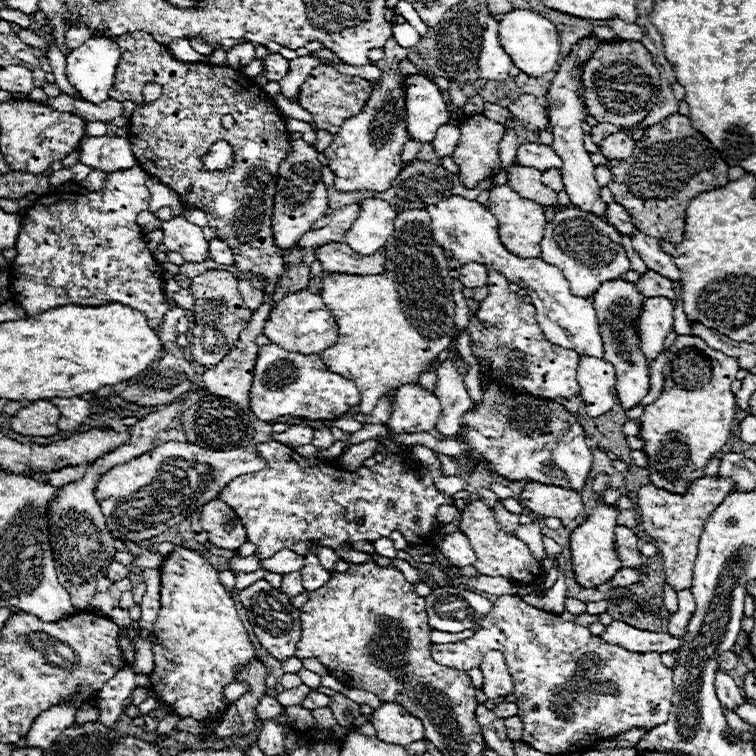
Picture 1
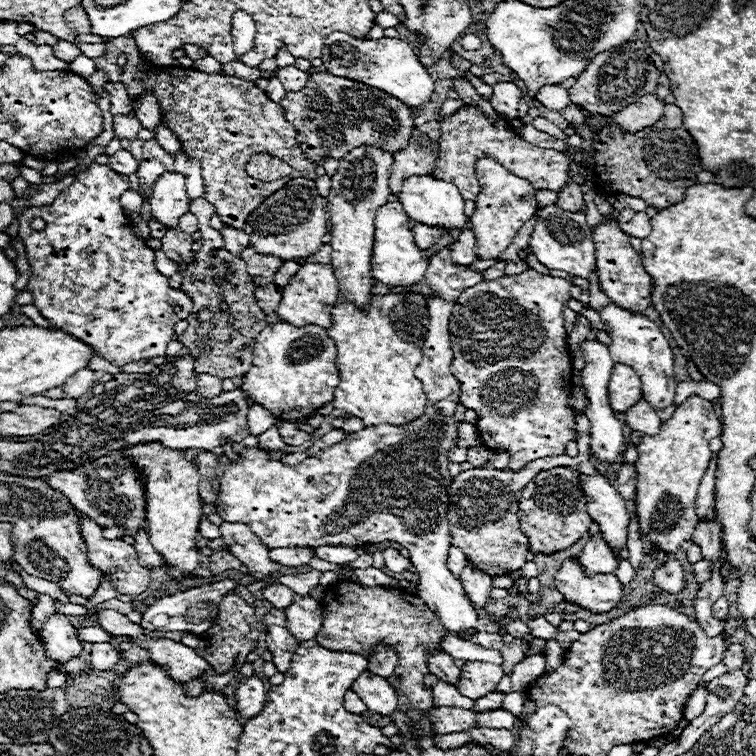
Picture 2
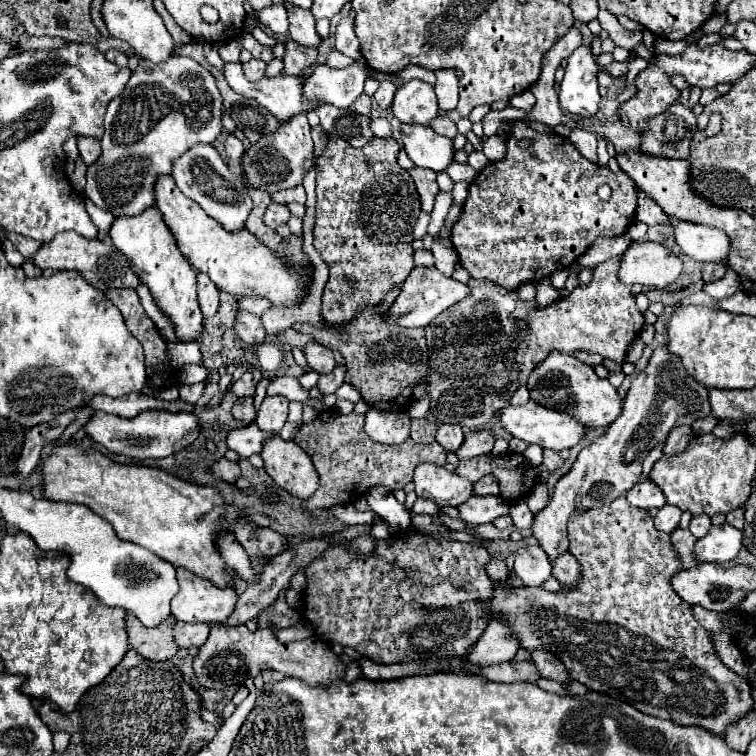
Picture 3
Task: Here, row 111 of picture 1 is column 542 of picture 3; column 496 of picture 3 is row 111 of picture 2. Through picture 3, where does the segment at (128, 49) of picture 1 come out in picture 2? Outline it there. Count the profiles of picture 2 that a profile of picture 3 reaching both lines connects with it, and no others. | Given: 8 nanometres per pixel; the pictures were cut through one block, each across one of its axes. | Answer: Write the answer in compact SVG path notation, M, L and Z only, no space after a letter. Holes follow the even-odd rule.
M132 36L110 40L106 44L104 56L96 58L96 68L106 72L108 82L122 82L130 100L140 100L146 96L146 92L154 94L162 110L162 122L176 134L186 156L202 162L204 198L216 208L216 216L224 222L224 226L242 230L246 218L262 204L262 200L280 190L290 178L318 178L316 162L304 156L300 144L296 142L296 128L284 118L284 108L272 102L266 92L256 88L254 82L226 74L206 74L180 66L160 68L144 76L146 70L142 68L142 54ZM118 52L128 56L124 74L120 74L116 68ZM262 152L288 162L294 172L274 182L262 182L248 176L248 160Z

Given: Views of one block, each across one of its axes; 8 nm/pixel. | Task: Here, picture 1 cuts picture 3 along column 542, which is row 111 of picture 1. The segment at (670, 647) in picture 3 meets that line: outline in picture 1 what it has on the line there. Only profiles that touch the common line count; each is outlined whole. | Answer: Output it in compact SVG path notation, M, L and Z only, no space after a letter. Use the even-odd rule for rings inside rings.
M634 40L602 42L584 64L582 84L586 88L584 96L588 114L592 114L598 122L610 122L614 126L634 126L642 122L660 94L660 74L652 62L652 54Z

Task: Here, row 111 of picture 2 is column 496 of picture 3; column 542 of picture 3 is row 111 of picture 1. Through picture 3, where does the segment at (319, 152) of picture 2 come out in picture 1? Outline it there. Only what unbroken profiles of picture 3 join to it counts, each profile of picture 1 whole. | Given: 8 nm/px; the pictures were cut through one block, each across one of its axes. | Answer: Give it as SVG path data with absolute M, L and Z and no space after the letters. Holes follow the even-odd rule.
M318 64L310 72L306 82L300 86L298 104L314 116L314 122L322 130L336 134L348 116L356 116L356 112L360 112L360 108L364 108L370 92L372 92L372 86L368 80L358 78L358 76L340 74L334 66L328 66L328 64Z

